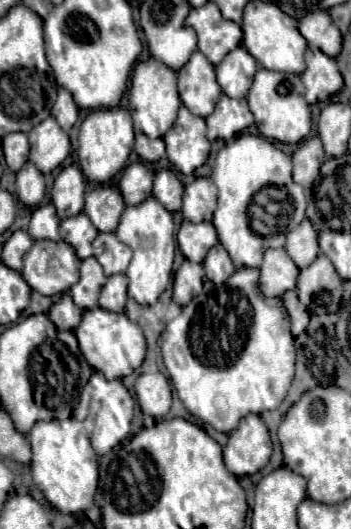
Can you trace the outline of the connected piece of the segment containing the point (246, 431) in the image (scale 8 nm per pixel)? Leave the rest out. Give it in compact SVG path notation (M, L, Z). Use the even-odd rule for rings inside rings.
M249 414L247 418L243 418L243 422L239 422L237 430L229 434L229 442L227 446L223 446L223 460L227 470L233 472L235 476L249 476L259 472L269 462L271 452L273 448L271 448L271 438L265 422L257 414Z

